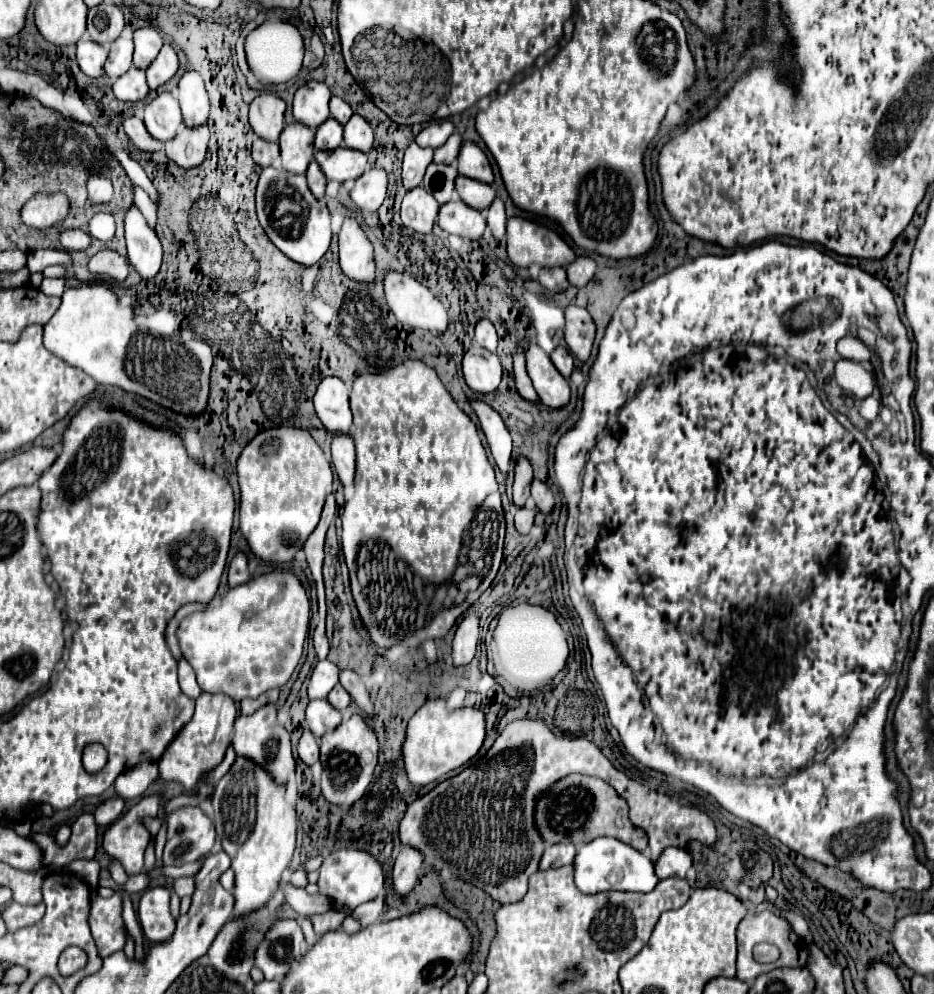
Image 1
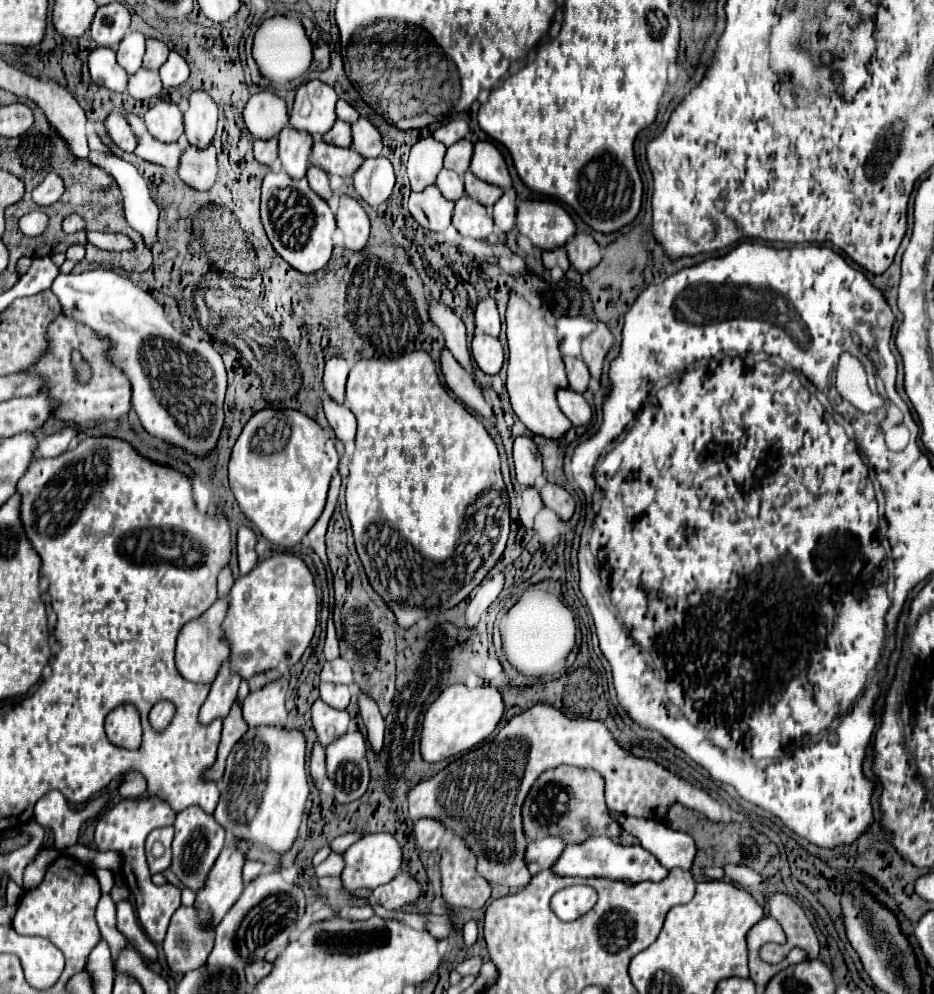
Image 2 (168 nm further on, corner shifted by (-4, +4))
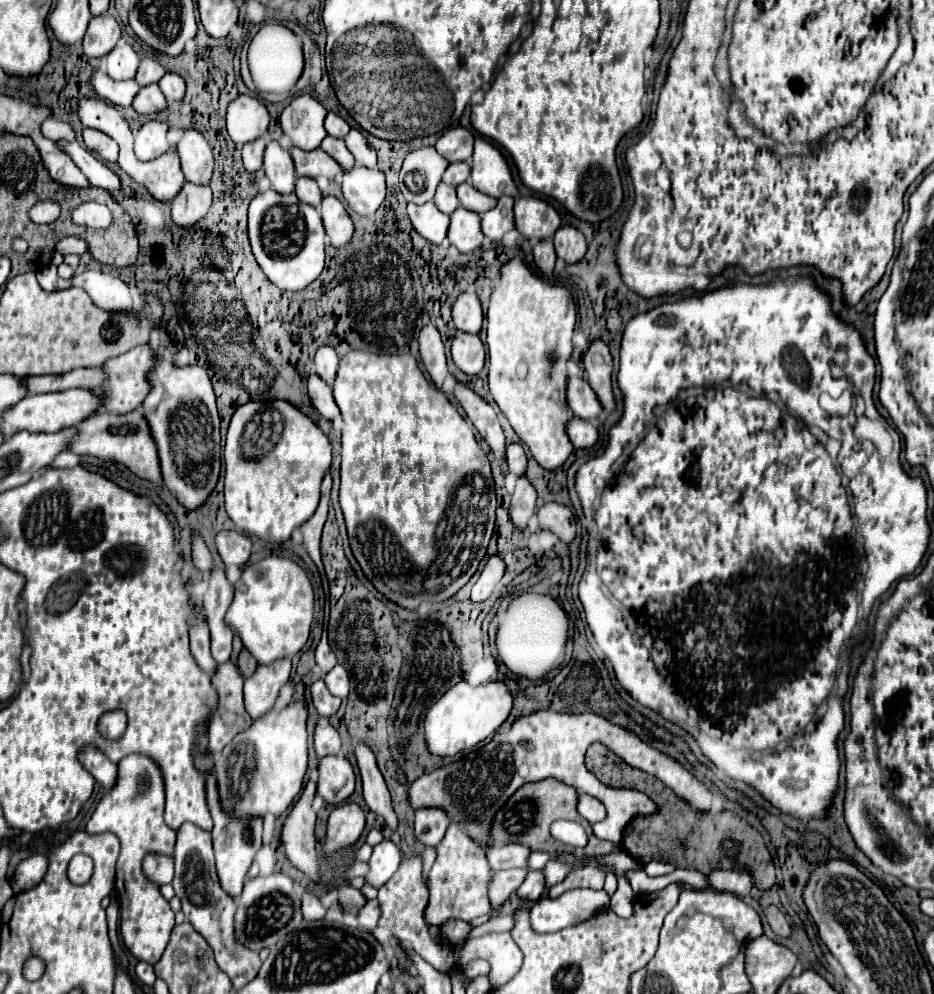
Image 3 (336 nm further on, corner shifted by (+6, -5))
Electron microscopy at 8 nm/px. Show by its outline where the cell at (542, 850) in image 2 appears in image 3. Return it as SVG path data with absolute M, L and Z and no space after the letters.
M492 845L486 849L488 863L490 863L492 871L502 871L502 869L510 869L510 867L528 869L530 853L532 853L532 849L520 847L520 845L508 845L508 847L494 847Z

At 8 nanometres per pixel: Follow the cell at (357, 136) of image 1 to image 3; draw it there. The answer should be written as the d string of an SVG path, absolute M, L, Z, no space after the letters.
M350 129L350 133L346 135L346 147L350 149L350 153L354 155L358 165L364 167L376 167L376 151L372 151L372 147L368 145L366 137L362 135L362 131L358 129Z

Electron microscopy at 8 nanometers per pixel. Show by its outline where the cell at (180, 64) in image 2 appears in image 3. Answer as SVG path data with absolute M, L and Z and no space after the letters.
M166 73L160 81L158 81L164 97L168 101L180 101L184 97L184 91L186 91L186 85L184 85L184 79L176 73Z

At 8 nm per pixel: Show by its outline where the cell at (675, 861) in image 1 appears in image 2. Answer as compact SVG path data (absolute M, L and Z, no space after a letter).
M610 810L610 816L618 818L618 822L622 822L622 826L626 826L626 830L630 830L630 834L636 836L640 844L660 860L662 866L666 866L668 870L676 866L690 870L692 860L696 856L696 844L692 836L648 818L626 816L614 810Z

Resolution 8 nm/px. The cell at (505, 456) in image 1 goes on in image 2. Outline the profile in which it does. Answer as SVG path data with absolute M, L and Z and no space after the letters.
M442 348L440 354L440 366L442 366L442 374L444 380L448 384L448 388L470 408L474 408L476 412L480 412L484 418L488 418L490 422L494 422L494 414L492 414L492 406L486 400L484 392L476 386L472 374L468 374L456 360L454 356L448 352L448 348Z

